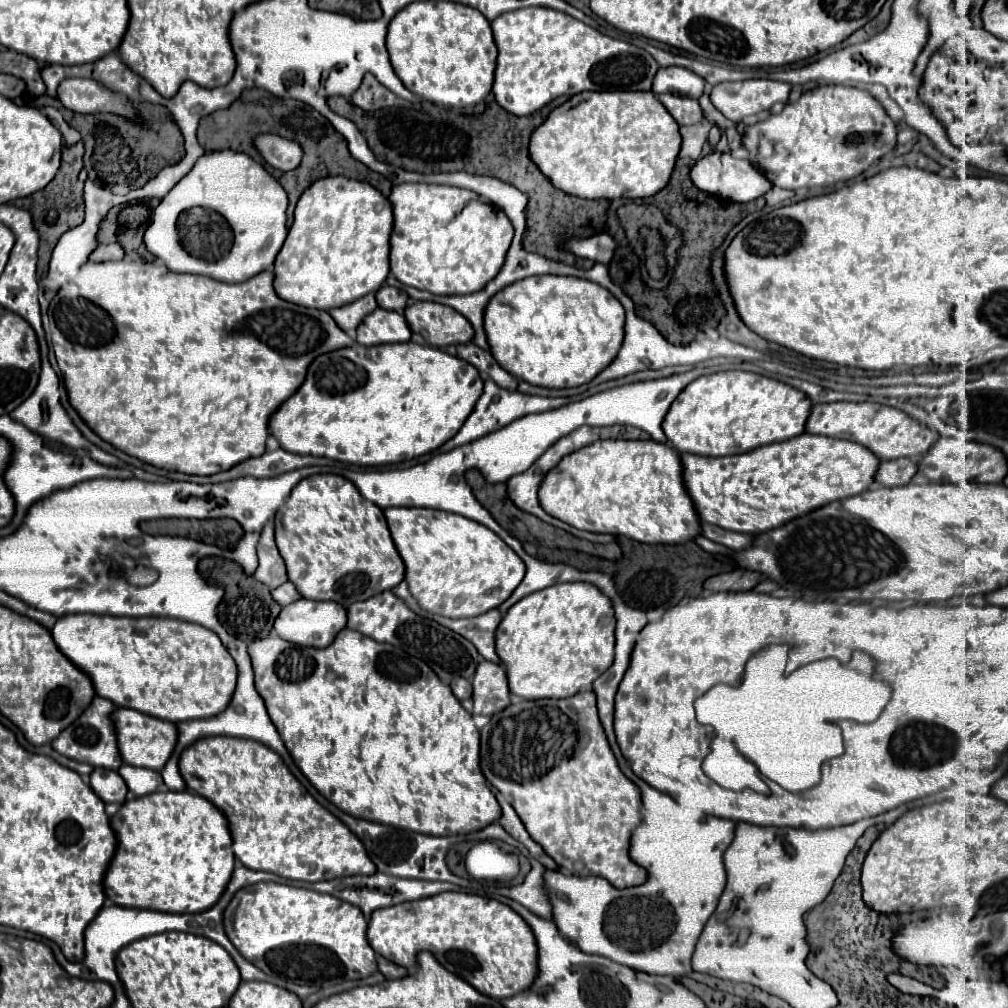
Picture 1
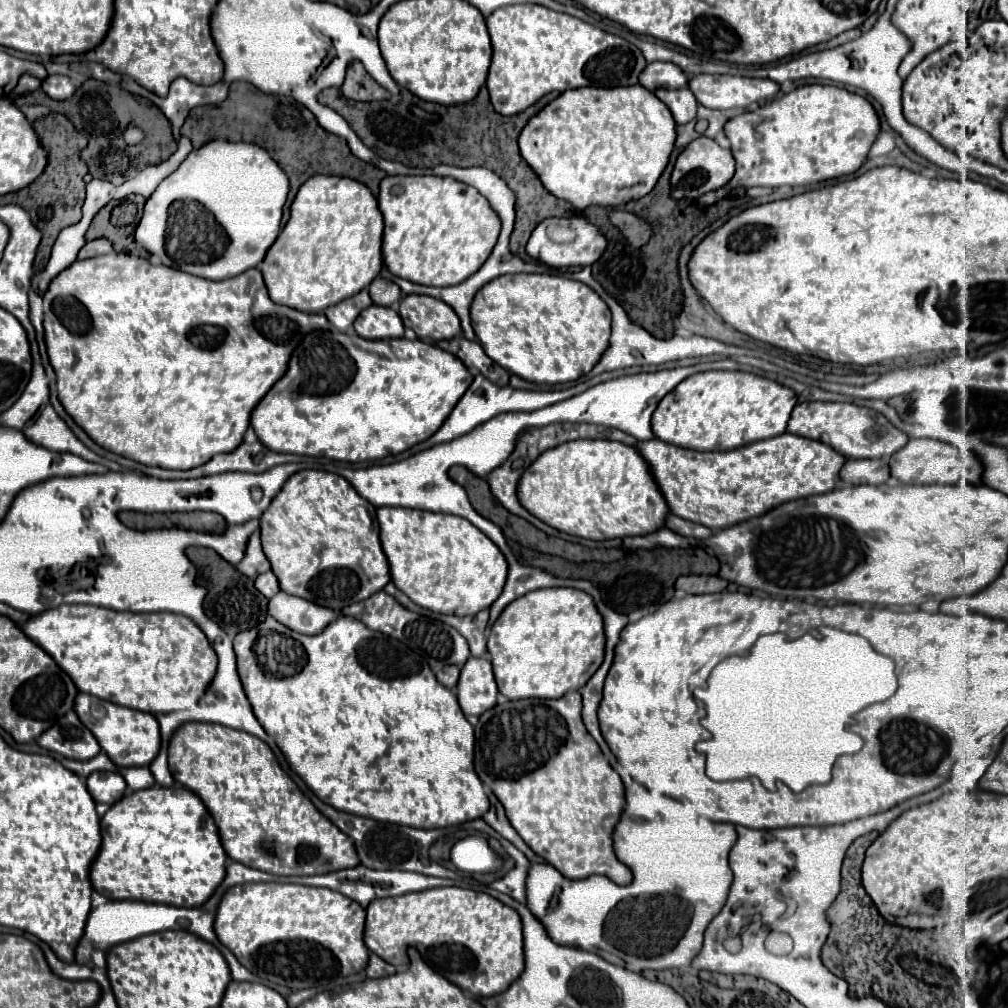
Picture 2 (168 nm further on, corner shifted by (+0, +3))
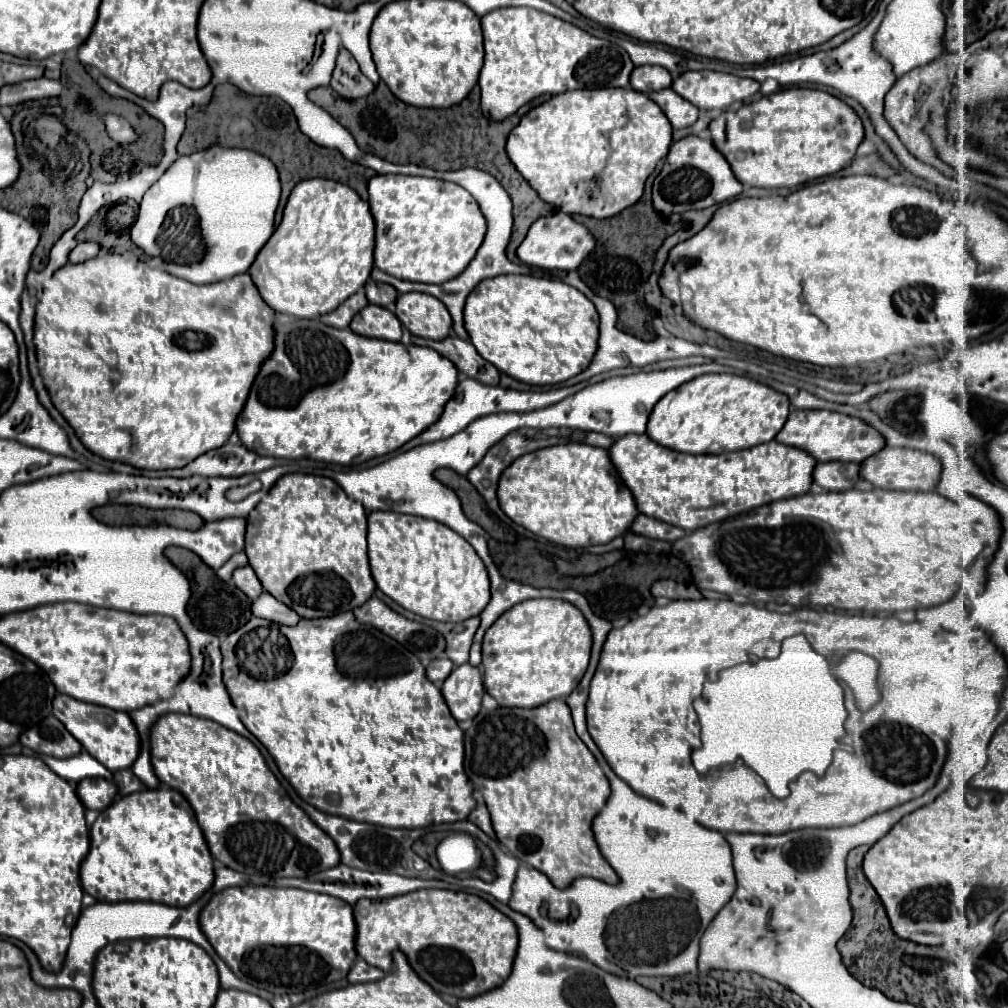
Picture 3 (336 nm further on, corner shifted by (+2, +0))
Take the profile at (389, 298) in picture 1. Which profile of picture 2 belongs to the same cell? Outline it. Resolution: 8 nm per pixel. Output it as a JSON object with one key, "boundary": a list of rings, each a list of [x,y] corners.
{"boundary":[[[375,278],[369,286],[369,294],[373,298],[375,304],[379,306],[389,306],[389,308],[397,308],[399,300],[401,300],[401,288],[385,278]]]}

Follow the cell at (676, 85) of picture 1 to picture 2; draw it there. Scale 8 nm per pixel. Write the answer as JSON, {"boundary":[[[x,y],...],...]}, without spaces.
{"boundary":[[[651,62],[641,74],[641,84],[655,92],[659,88],[685,88],[689,84],[687,74],[671,62]]]}

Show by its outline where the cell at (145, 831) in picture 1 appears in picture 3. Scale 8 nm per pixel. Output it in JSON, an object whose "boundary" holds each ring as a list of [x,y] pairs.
{"boundary":[[[145,789],[115,799],[91,825],[89,839],[89,855],[81,863],[81,887],[97,901],[157,901],[173,907],[187,907],[213,885],[213,857],[191,805],[175,789]]]}

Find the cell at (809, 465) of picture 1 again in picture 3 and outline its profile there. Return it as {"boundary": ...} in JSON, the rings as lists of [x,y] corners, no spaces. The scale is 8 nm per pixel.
{"boundary":[[[645,433],[619,437],[611,445],[609,457],[619,477],[631,489],[639,513],[657,517],[683,531],[695,531],[777,499],[805,495],[813,483],[811,475],[817,465],[811,455],[775,439],[733,453],[690,455],[661,447]]]}

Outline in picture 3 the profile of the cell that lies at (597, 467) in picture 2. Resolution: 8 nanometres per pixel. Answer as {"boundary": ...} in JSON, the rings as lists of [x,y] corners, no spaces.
{"boundary":[[[565,443],[525,453],[499,477],[499,507],[517,525],[537,537],[571,549],[609,543],[629,531],[639,515],[631,491],[623,485],[605,449]]]}

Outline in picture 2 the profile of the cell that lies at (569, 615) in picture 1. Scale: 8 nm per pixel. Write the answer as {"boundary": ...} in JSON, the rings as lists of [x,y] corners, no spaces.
{"boundary":[[[541,588],[513,600],[491,626],[487,638],[499,692],[509,700],[521,698],[561,698],[569,690],[579,690],[597,672],[605,658],[605,630],[593,598],[577,588]]]}

